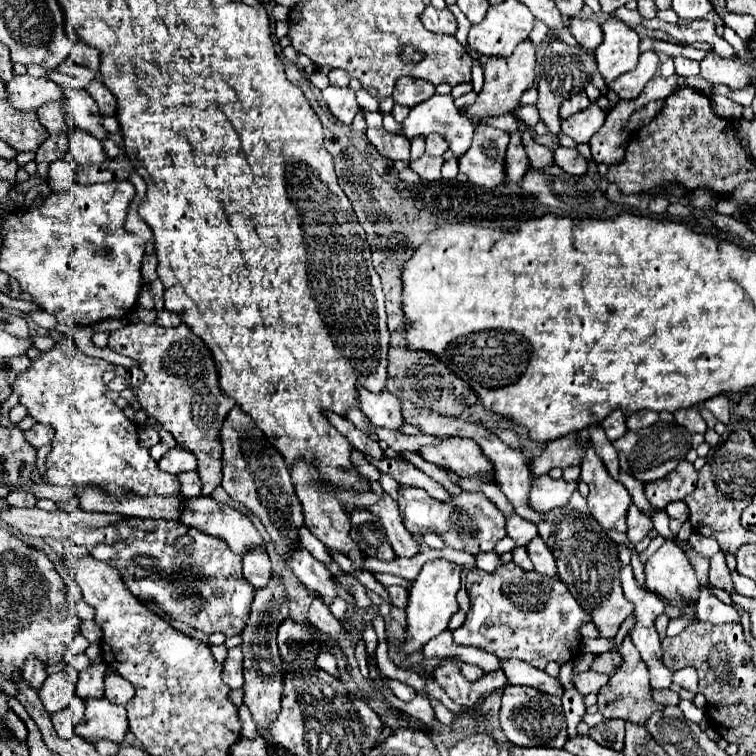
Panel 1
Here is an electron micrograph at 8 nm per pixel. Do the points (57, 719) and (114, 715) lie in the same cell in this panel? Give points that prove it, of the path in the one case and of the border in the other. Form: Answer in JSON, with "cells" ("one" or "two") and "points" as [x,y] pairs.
{"cells":"two","points":[[77,734],[76,730],[78,724],[80,724],[82,718],[84,718],[85,712],[85,702],[82,698]]}

